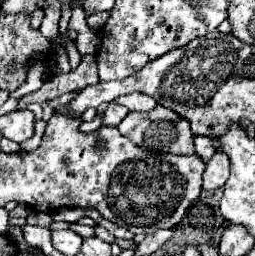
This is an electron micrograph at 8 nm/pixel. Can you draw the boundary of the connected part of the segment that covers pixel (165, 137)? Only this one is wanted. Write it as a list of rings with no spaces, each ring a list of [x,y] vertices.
[[[162,105],[148,113],[128,113],[120,121],[118,131],[138,143],[138,147],[142,149],[176,155],[194,153],[190,123]]]

